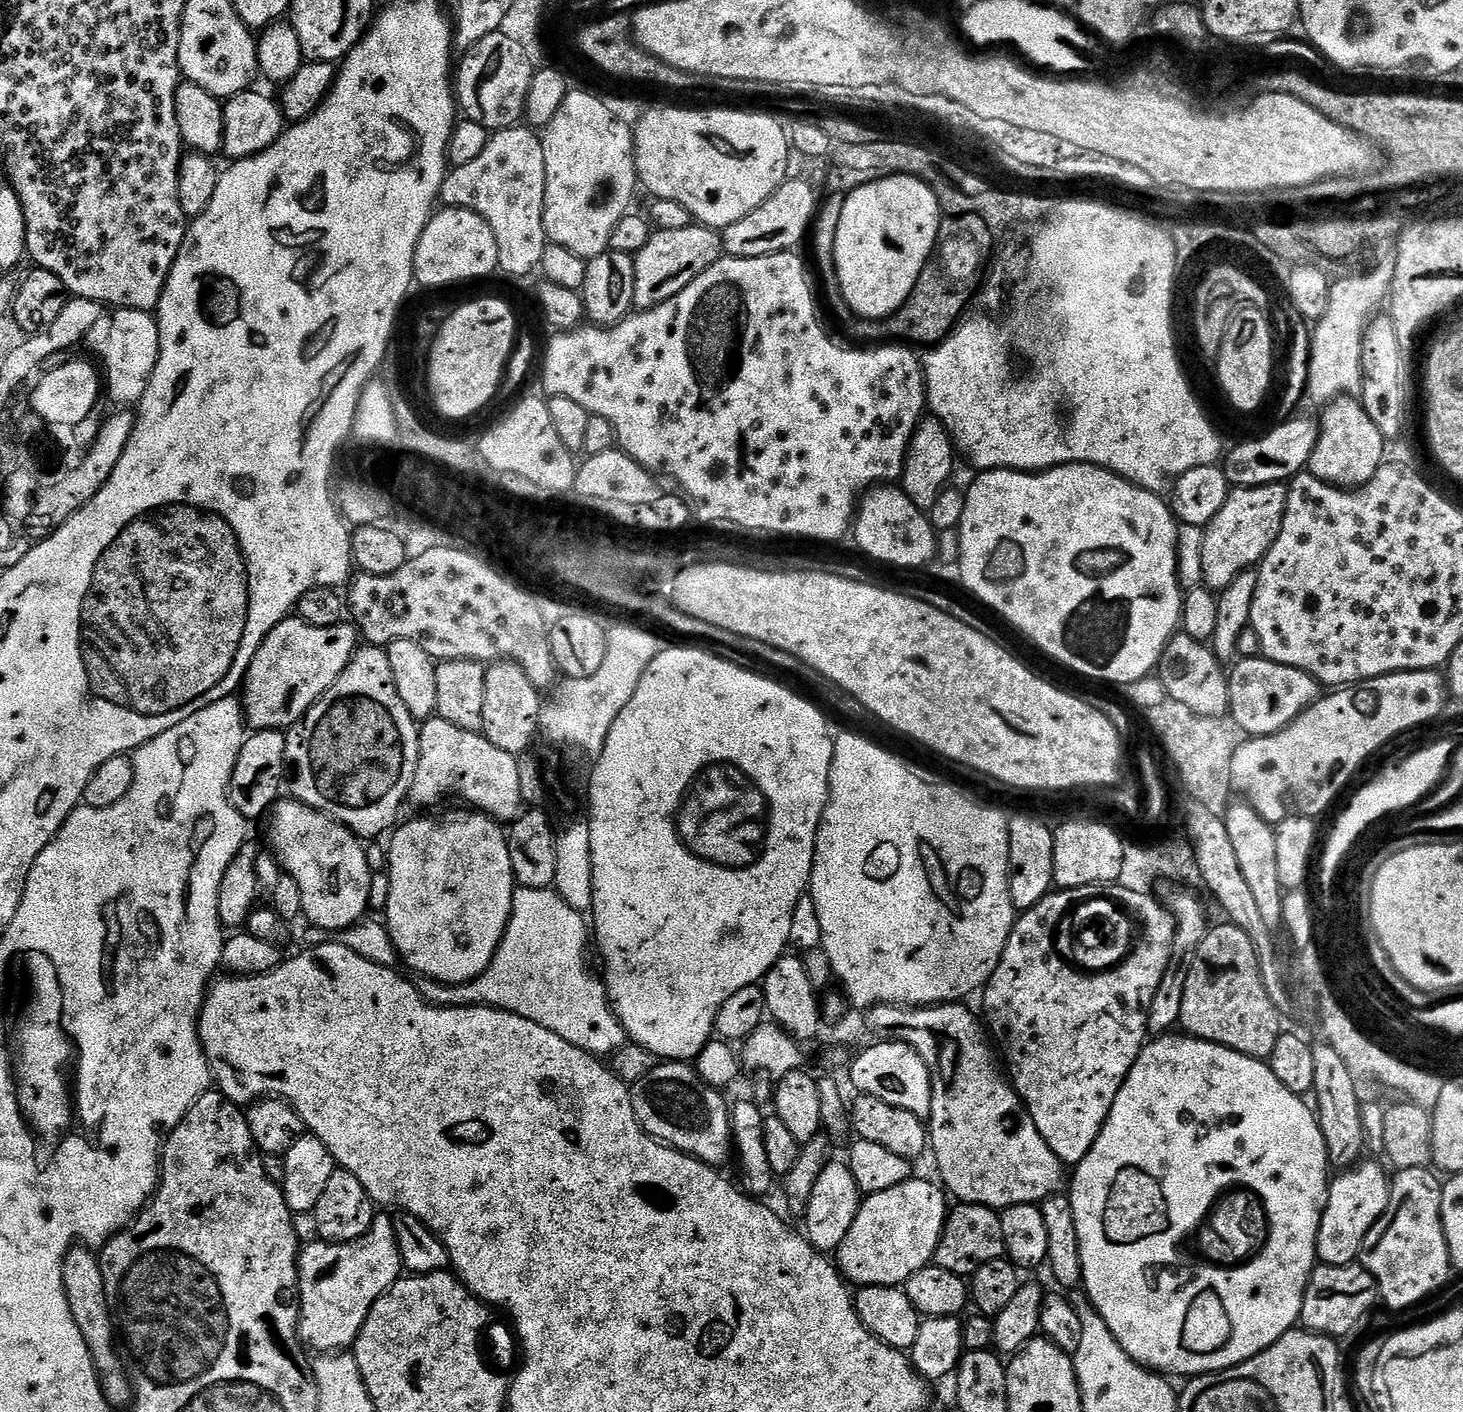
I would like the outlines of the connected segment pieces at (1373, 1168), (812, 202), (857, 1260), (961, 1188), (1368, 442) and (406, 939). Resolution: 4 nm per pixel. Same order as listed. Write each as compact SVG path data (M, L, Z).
M1372 1158L1341 1171L1339 1175L1337 1180L1335 1177L1329 1183L1328 1201L1326 1210L1322 1214L1322 1222L1318 1226L1318 1242L1316 1243L1319 1263L1330 1266L1357 1263L1362 1242L1366 1234L1370 1234L1374 1222L1382 1218L1390 1202L1390 1190L1392 1189L1390 1172L1387 1172L1380 1162Z
M785 179L780 189L762 206L750 210L746 218L738 218L722 230L722 248L734 258L762 258L779 252L791 252L800 239L809 235L818 211L816 192L804 180Z
M913 1178L902 1182L902 1186L894 1186L891 1190L882 1190L882 1194L864 1196L861 1199L854 1226L850 1226L846 1238L842 1238L840 1247L834 1253L838 1271L849 1285L860 1288L903 1286L910 1274L918 1274L918 1270L927 1268L935 1261L938 1242L944 1233L944 1224L948 1221L950 1211L950 1204L944 1201L945 1193L937 1188L928 1180Z
M960 1002L935 1006L897 1006L878 1004L867 1013L867 1031L877 1041L899 1040L909 1044L926 1062L932 1079L932 1115L930 1117L930 1152L936 1155L936 1168L944 1179L943 1187L953 1192L957 1201L965 1204L985 1204L987 1208L1003 1210L1015 1204L1039 1205L1049 1196L1057 1195L1066 1184L1066 1168L1046 1146L1034 1118L1030 1118L1024 1101L996 1069L992 1052L988 1049L989 1037L981 1021Z
M1341 398L1323 409L1322 417L1318 420L1319 436L1314 446L1313 456L1307 464L1307 471L1325 484L1330 484L1345 490L1361 488L1385 463L1384 447L1386 441L1370 422L1370 414L1366 414L1363 403L1356 398Z
M468 806L456 807L460 808L454 809L453 812L444 812L441 816L420 814L417 820L406 821L407 819L405 819L391 833L392 845L388 848L388 920L386 919L388 933L396 947L397 957L401 961L405 960L417 972L417 977L434 980L437 984L468 984L474 978L481 976L486 970L486 966L490 966L504 937L504 931L512 913L512 895L515 894L518 887L516 875L512 873L510 866L508 838L501 821L494 820L485 812L475 811Z

